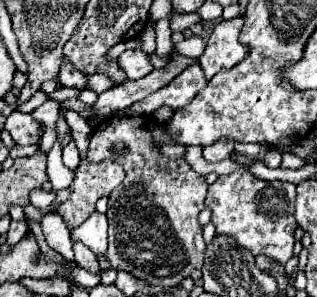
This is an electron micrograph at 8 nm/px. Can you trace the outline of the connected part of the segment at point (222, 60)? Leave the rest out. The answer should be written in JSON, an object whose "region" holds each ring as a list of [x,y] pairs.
{"region":[[[235,17],[231,21],[221,21],[215,25],[213,33],[207,39],[207,47],[199,57],[199,65],[209,81],[219,69],[231,69],[243,61],[249,49],[239,43],[239,33],[243,27],[243,19]]]}

